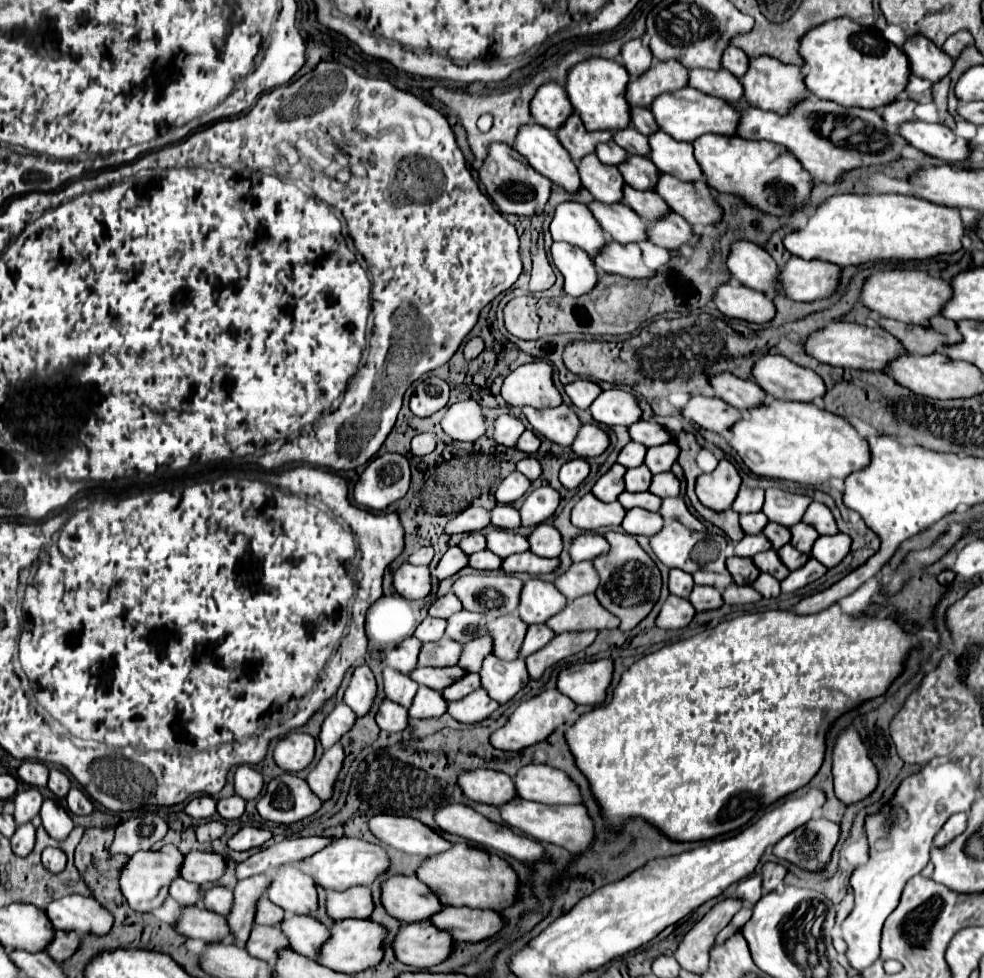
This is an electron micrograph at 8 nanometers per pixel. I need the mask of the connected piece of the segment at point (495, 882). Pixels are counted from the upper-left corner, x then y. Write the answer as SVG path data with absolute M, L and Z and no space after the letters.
M464 842L452 844L452 848L446 852L428 856L416 870L416 878L422 880L430 890L434 890L442 904L450 906L502 910L504 906L512 904L516 896L516 874L508 866L508 862L504 862L496 854L472 848Z

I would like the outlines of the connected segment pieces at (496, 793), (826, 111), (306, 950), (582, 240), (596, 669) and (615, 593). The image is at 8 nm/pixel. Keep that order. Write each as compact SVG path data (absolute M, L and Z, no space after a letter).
M490 768L462 770L458 774L458 786L468 798L492 806L502 806L502 802L508 802L516 796L512 778L504 772L496 772Z
M814 96L802 98L784 116L760 110L744 100L728 104L734 106L734 110L740 114L736 136L742 136L746 140L770 140L784 146L820 182L836 182L842 172L852 168L890 162L898 158L900 150L906 146L898 134L886 132L884 120L876 110L846 108Z
M286 916L280 922L280 928L290 942L290 948L308 958L314 958L316 950L328 940L328 928L314 916Z
M576 200L558 204L550 222L550 234L554 240L574 244L592 256L606 244L600 224L594 220L590 210Z
M608 658L582 662L580 670L564 668L558 674L556 688L566 694L574 704L600 704L606 696L606 688L612 680L614 664Z
M610 530L604 534L604 538L610 544L610 552L592 560L592 564L600 576L600 586L594 594L608 612L612 612L616 618L620 618L618 628L622 632L626 632L626 630L632 630L640 620L644 620L650 614L652 606L656 604L656 600L660 596L662 578L660 578L660 572L658 572L654 560L638 546L634 536L630 536L626 532Z

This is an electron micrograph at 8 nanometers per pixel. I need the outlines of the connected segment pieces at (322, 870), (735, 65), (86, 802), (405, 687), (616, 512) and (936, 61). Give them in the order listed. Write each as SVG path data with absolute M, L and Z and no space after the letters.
M332 838L332 842L316 852L314 856L304 860L306 864L312 866L312 878L316 884L328 890L346 890L350 886L370 886L376 876L388 868L388 856L386 852L370 842L358 840L358 838Z
M730 44L722 54L722 68L730 70L736 78L740 78L748 68L748 56L744 54L744 50L738 50Z
M70 788L70 792L66 794L66 804L68 808L74 812L74 814L90 814L92 812L92 800L88 794L84 794L82 790L78 788Z
M384 668L384 694L386 698L402 704L404 708L408 708L412 704L412 698L418 690L418 684L406 676L406 674L398 674L398 670L394 668Z
M584 494L572 508L570 520L580 530L598 530L598 528L618 528L622 524L626 510L618 504L606 504L594 498L594 494Z
M922 34L908 36L902 50L908 56L912 74L926 78L930 82L938 82L952 68L952 58L944 50L934 46L930 42L930 38L926 38Z

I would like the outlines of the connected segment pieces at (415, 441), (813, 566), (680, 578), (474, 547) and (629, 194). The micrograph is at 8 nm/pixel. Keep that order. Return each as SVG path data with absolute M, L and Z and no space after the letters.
M418 434L412 438L412 454L414 456L426 456L436 448L434 434Z
M810 558L802 568L790 572L788 578L782 580L782 592L794 592L794 590L818 580L824 572L826 572L826 566L822 566L820 562Z
M672 568L668 574L668 588L670 588L670 594L680 596L680 598L688 598L690 590L694 588L694 580L688 572Z
M472 532L468 536L464 536L458 544L460 550L464 550L464 554L474 554L474 552L480 552L486 548L486 540L484 540L484 534L482 532Z
M624 184L622 192L624 192L624 204L630 206L644 222L652 222L654 218L660 218L666 212L670 212L668 204L652 190L642 192L642 190L634 190L632 186Z

